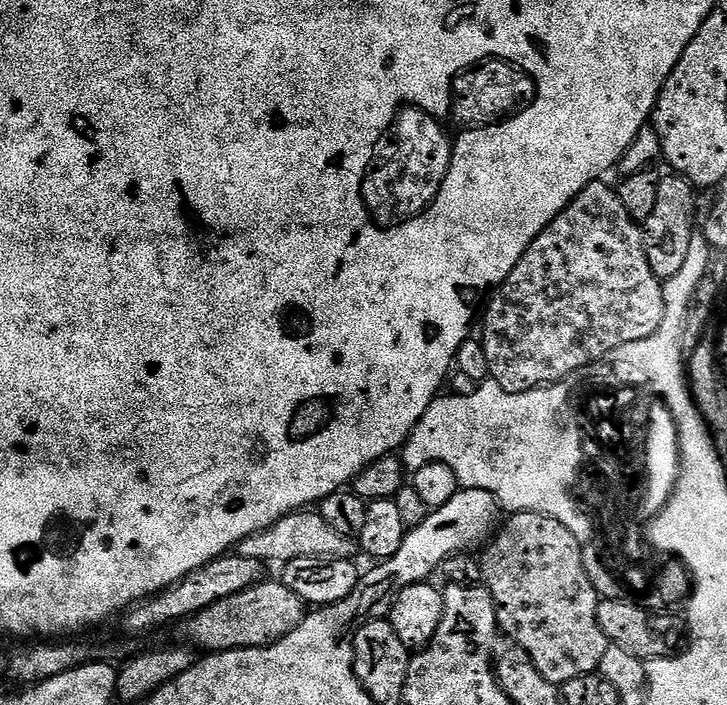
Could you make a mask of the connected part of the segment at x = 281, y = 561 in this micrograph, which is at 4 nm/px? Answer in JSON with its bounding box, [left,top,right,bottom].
[238,510,358,566]

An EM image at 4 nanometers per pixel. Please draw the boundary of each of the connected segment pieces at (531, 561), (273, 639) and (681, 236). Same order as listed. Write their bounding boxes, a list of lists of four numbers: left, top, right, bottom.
[[479,512,610,686],[179,579,306,653],[643,174,698,280]]

